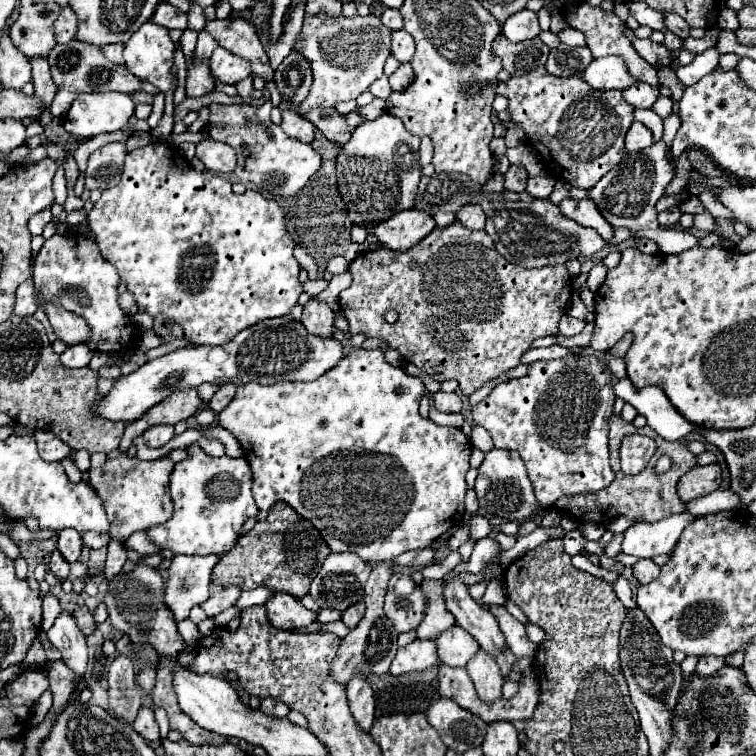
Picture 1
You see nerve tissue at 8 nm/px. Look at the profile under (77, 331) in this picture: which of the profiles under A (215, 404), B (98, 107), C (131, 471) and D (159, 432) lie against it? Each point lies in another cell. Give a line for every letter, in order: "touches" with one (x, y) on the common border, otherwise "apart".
A: apart
B: apart
C: apart
D: apart

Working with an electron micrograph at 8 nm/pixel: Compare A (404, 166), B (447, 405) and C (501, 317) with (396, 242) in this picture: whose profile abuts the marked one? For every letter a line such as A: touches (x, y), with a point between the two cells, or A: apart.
A: touches (393, 215)
B: apart
C: touches (409, 248)

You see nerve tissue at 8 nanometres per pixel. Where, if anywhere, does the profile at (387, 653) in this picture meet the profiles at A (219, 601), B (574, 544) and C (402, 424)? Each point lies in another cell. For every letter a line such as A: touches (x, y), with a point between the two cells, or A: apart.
A: apart
B: apart
C: touches (382, 561)

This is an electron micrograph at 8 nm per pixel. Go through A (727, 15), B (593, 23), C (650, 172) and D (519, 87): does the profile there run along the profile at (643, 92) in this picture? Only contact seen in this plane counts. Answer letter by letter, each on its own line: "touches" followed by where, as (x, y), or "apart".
A: apart
B: touches (648, 84)
C: apart
D: touches (626, 101)

